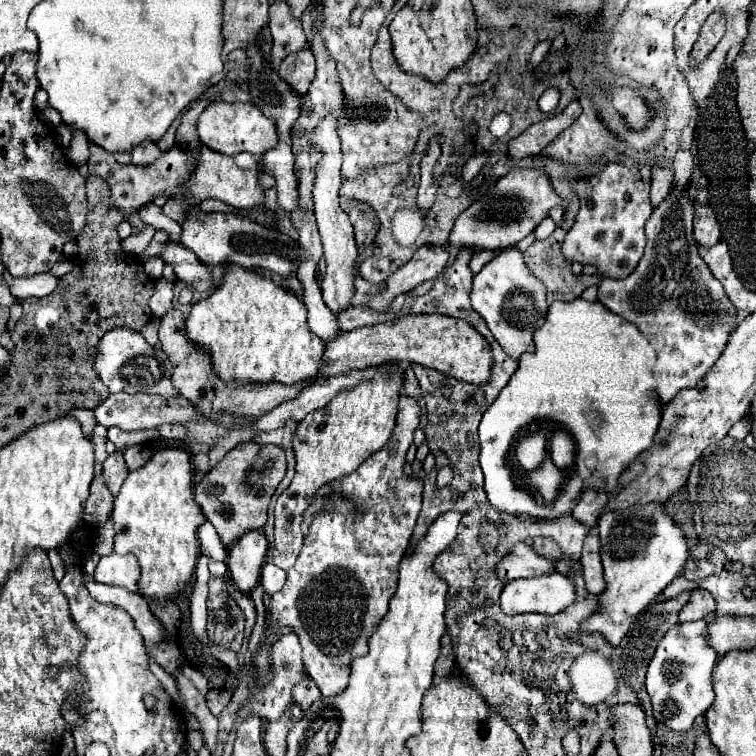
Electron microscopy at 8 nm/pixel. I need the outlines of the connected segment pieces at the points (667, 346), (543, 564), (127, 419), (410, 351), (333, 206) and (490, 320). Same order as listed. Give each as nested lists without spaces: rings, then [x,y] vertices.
[[[688,186],[672,190],[646,222],[648,244],[636,270],[624,280],[604,278],[598,286],[598,300],[610,312],[628,312],[628,322],[638,326],[638,330],[648,338],[652,348],[652,355],[648,360],[654,378],[652,388],[662,404],[670,402],[680,390],[694,388],[698,380],[702,380],[702,376],[712,368],[716,356],[722,354],[736,324],[736,308],[732,308],[732,302],[728,300],[722,284],[712,276],[708,264],[698,254],[698,244],[692,234],[692,214],[694,202],[688,198]]]
[[[524,542],[512,546],[508,556],[504,556],[504,560],[500,560],[500,564],[496,568],[496,574],[504,582],[510,582],[516,578],[550,574],[550,572],[554,572],[554,562],[544,560],[542,556],[536,556],[532,546],[524,544]]]
[[[112,394],[108,396],[104,402],[100,402],[94,408],[94,418],[98,424],[110,428],[110,426],[118,426],[122,430],[144,430],[144,428],[158,428],[160,424],[166,422],[186,422],[192,418],[202,418],[200,412],[196,412],[196,408],[182,396],[154,396],[154,394]]]
[[[406,314],[392,322],[342,332],[324,350],[318,378],[382,366],[384,362],[418,362],[442,374],[454,376],[456,380],[484,384],[488,382],[492,370],[492,350],[484,336],[460,318],[448,318],[442,314]]]
[[[324,118],[320,126],[312,132],[312,144],[320,150],[322,160],[316,170],[316,184],[314,184],[314,204],[316,204],[316,222],[324,244],[324,258],[326,258],[326,274],[322,276],[322,300],[326,306],[338,316],[342,310],[350,308],[350,300],[356,292],[354,278],[356,278],[356,258],[358,248],[354,242],[354,228],[348,220],[348,216],[338,206],[338,190],[340,190],[340,164],[342,164],[342,152],[340,152],[340,138],[336,132],[336,120]]]
[[[508,248],[490,260],[476,276],[472,288],[472,306],[486,320],[490,332],[500,342],[510,358],[520,358],[524,352],[534,352],[532,334],[544,324],[548,304],[544,284],[532,276],[522,260],[522,252]]]

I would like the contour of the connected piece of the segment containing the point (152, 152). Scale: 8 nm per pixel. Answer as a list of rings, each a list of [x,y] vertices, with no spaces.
[[[142,144],[142,146],[136,146],[130,154],[132,154],[132,164],[148,166],[148,164],[156,162],[162,152],[160,152],[160,148],[156,148],[156,144]]]

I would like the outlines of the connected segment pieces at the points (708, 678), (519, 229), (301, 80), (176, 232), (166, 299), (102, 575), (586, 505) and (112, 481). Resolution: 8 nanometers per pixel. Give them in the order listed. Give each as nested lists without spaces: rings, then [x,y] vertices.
[[[706,620],[678,622],[660,640],[654,658],[646,672],[646,690],[652,700],[652,710],[656,722],[664,724],[674,732],[686,732],[692,728],[696,716],[704,714],[714,702],[712,690],[712,668],[718,654],[706,640],[708,624]]]
[[[516,168],[500,178],[480,200],[476,200],[468,210],[458,216],[450,234],[450,244],[456,248],[472,250],[500,250],[514,246],[524,236],[528,236],[554,206],[566,208],[566,202],[554,192],[548,176],[542,170]]]
[[[300,50],[296,54],[288,54],[288,58],[284,58],[284,62],[278,68],[278,76],[286,84],[290,84],[290,88],[296,90],[296,94],[304,96],[308,92],[310,82],[316,76],[314,54],[310,50]]]
[[[146,204],[144,208],[140,208],[138,214],[140,214],[140,218],[142,218],[146,224],[150,224],[152,228],[168,232],[168,242],[172,242],[172,244],[180,244],[180,232],[182,232],[180,224],[174,222],[172,218],[164,216],[162,210],[160,210],[158,206],[154,206],[154,204]]]
[[[156,282],[156,290],[150,298],[150,310],[156,318],[164,318],[166,312],[172,308],[172,284],[168,282]]]
[[[112,552],[110,556],[100,558],[96,570],[94,570],[94,580],[102,584],[112,584],[112,586],[122,586],[130,592],[136,592],[138,586],[138,576],[140,576],[140,566],[136,556],[132,554],[116,554]]]
[[[586,488],[576,504],[576,508],[572,510],[572,516],[582,522],[586,528],[594,528],[596,526],[596,518],[598,518],[598,512],[600,508],[608,502],[608,494],[602,490],[592,490],[592,488]]]
[[[114,452],[104,460],[104,478],[106,478],[106,486],[110,488],[110,492],[116,496],[120,492],[120,486],[124,484],[126,476],[128,476],[128,466],[122,458],[122,452]]]

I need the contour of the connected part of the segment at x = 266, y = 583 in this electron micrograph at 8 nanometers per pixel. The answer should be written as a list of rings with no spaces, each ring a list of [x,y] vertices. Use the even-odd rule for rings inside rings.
[[[266,562],[262,568],[262,576],[260,576],[260,584],[264,586],[264,590],[268,594],[276,594],[278,590],[282,590],[284,582],[286,582],[286,572],[274,566],[272,562]]]

